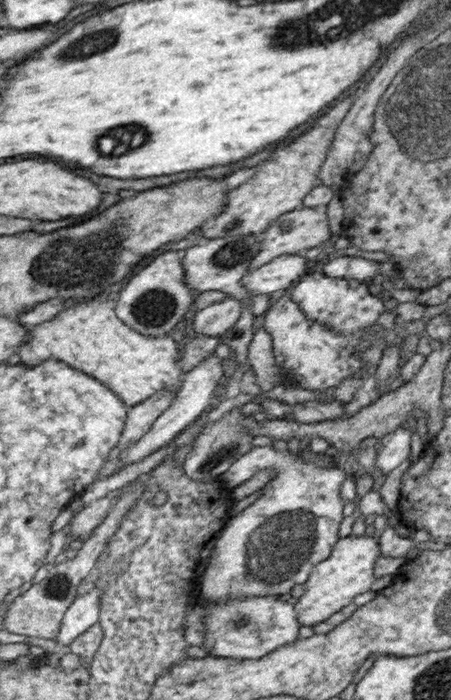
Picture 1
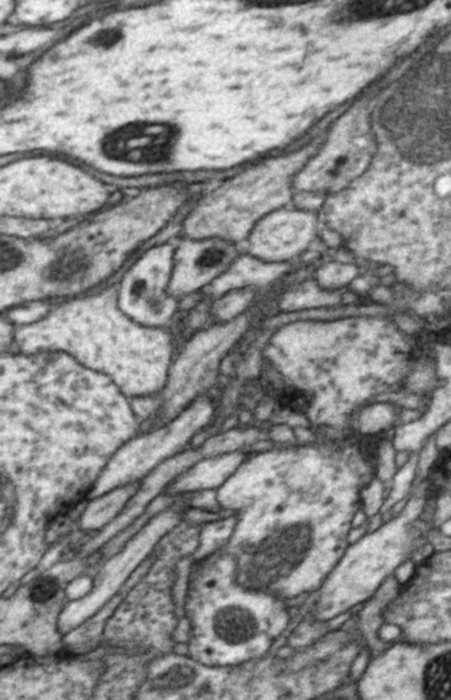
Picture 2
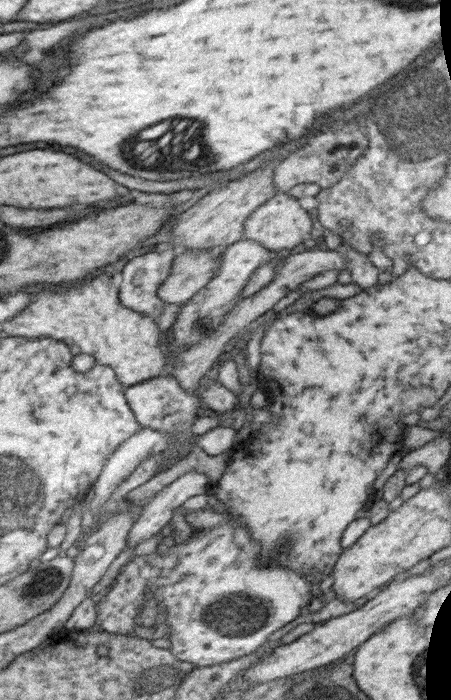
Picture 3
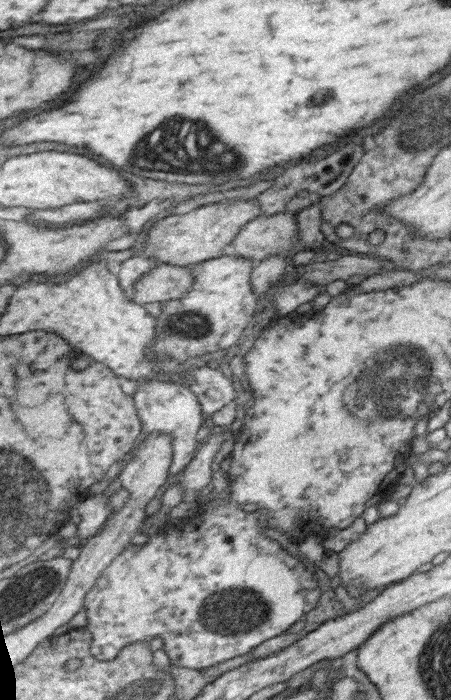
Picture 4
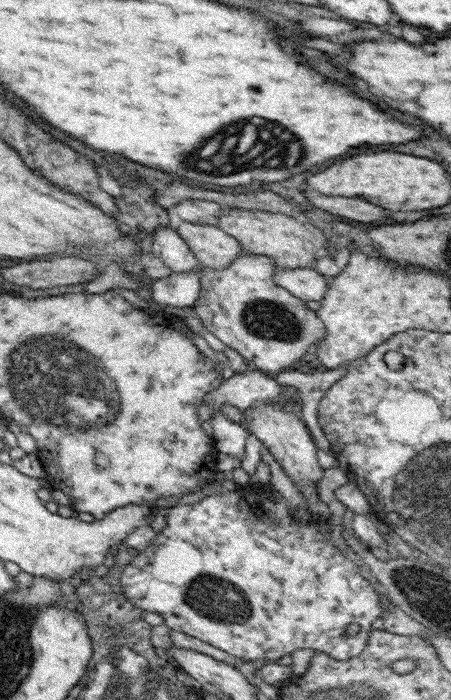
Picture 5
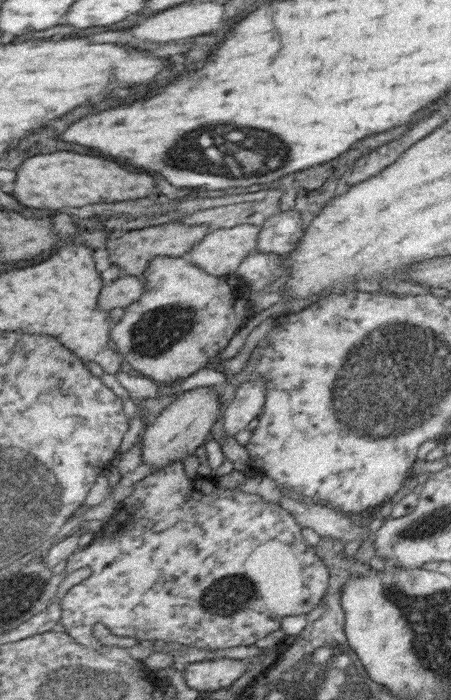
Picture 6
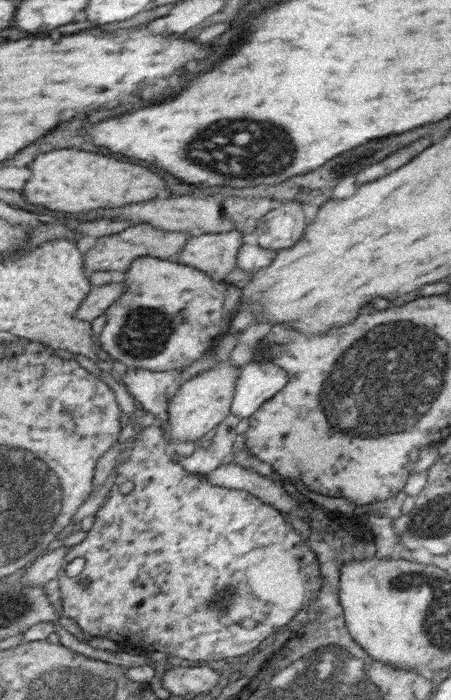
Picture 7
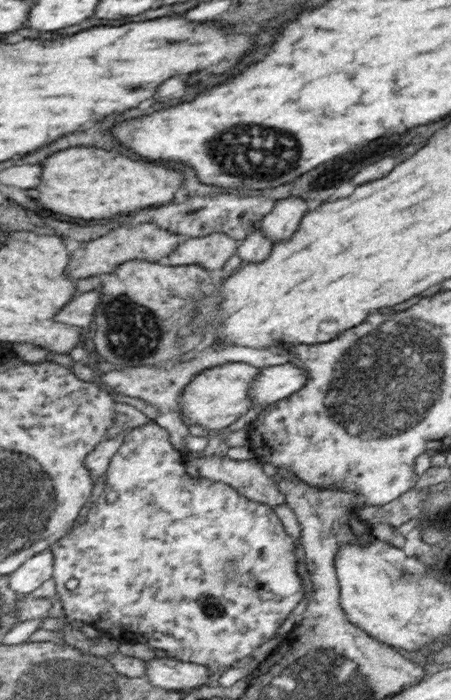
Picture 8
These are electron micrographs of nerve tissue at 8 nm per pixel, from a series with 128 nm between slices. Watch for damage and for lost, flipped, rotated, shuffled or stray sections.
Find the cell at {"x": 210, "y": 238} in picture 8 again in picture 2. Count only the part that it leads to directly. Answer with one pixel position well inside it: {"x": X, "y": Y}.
{"x": 284, "y": 234}

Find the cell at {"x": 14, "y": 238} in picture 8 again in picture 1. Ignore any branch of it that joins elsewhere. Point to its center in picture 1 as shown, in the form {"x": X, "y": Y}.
{"x": 94, "y": 339}

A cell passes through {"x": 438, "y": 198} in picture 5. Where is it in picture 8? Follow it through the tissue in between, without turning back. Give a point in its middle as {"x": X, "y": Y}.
{"x": 85, "y": 183}

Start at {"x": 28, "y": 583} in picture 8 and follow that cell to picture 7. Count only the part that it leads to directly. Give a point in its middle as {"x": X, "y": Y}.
{"x": 43, "y": 572}

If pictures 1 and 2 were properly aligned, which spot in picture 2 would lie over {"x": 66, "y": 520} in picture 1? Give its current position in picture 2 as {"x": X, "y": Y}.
{"x": 61, "y": 522}

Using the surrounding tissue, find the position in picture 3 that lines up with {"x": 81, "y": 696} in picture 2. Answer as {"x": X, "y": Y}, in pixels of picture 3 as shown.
{"x": 84, "y": 688}

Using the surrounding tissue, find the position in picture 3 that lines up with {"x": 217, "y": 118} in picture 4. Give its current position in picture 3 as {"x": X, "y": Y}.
{"x": 221, "y": 114}

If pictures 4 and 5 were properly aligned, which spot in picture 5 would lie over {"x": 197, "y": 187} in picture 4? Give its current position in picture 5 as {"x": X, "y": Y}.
{"x": 253, "y": 184}

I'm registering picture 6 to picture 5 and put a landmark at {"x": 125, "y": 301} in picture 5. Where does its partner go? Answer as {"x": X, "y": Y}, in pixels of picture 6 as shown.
{"x": 330, "y": 295}

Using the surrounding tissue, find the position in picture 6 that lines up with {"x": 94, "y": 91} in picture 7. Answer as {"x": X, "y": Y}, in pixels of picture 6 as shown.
{"x": 93, "y": 94}

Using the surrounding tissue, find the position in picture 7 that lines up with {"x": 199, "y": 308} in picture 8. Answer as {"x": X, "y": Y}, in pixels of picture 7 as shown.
{"x": 194, "y": 306}

